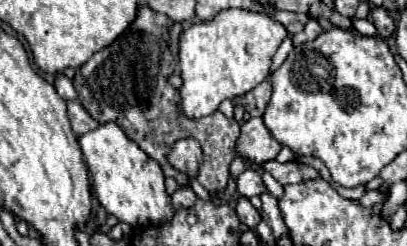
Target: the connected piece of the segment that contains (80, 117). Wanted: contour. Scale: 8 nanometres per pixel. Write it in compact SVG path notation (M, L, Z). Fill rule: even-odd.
M68 100L66 106L68 106L68 118L70 118L70 124L72 124L72 132L76 136L82 136L84 132L94 130L98 126L98 122L92 120L92 116L80 106L80 102Z

